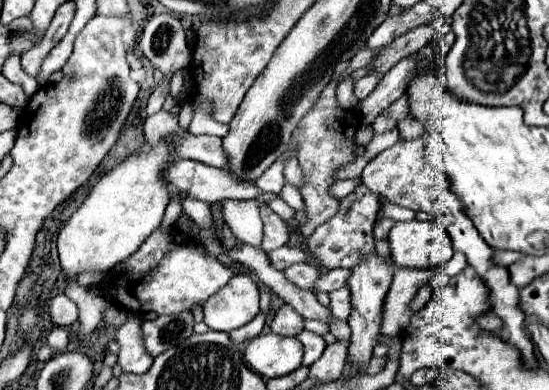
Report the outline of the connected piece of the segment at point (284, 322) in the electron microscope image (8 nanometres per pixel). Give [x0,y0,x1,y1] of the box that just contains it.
[270,305,302,337]

